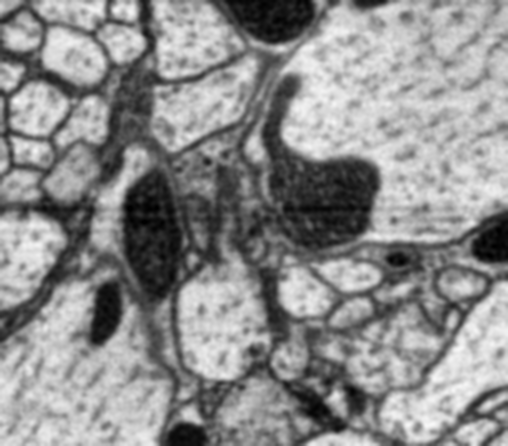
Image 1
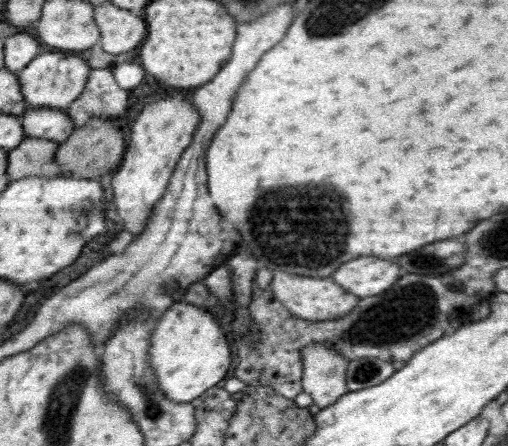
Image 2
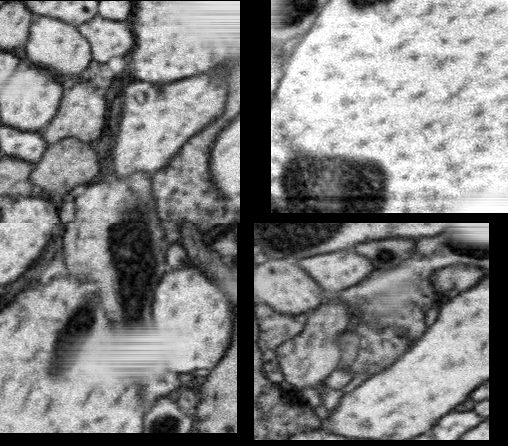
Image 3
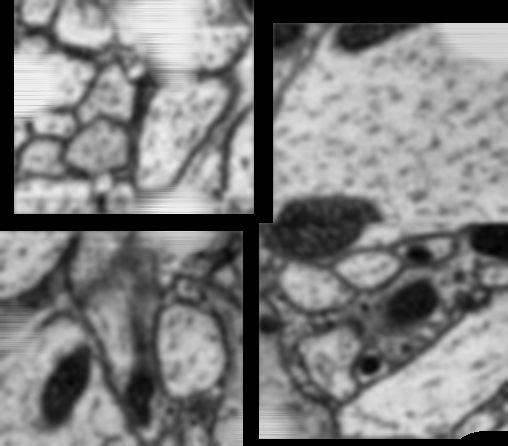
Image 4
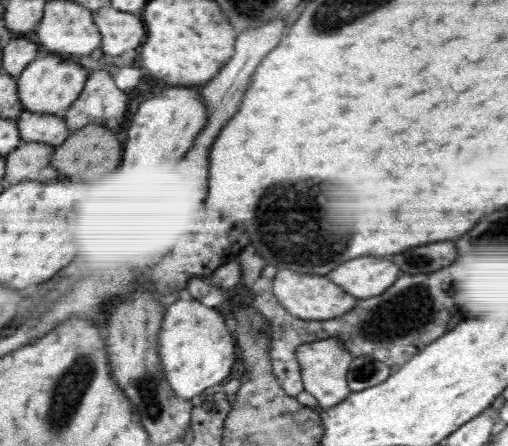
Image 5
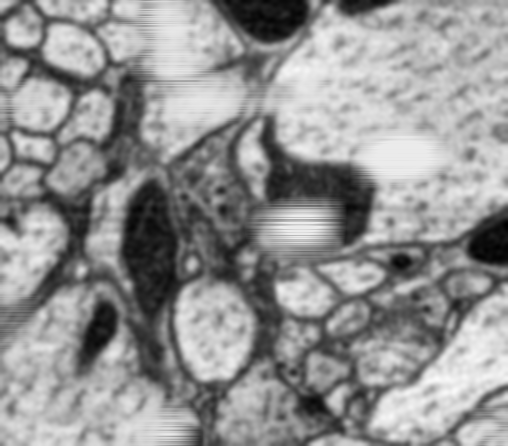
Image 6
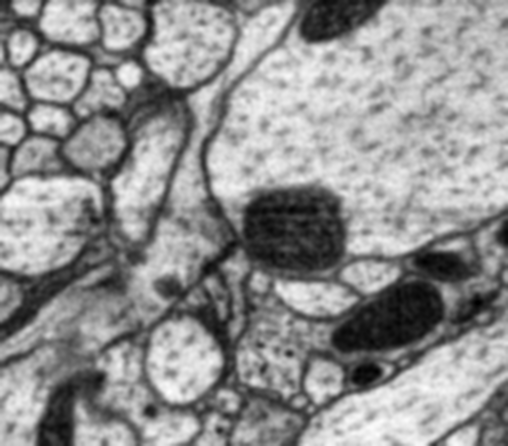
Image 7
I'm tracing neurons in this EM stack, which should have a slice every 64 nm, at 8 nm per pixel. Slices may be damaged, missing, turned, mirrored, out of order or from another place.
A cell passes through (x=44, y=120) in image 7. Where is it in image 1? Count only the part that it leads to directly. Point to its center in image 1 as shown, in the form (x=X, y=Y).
(x=25, y=151)

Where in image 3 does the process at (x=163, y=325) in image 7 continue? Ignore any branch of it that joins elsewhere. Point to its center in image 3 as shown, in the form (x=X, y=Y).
(x=194, y=318)

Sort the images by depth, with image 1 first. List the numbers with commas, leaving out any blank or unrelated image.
1, 6, 3, 4, 5, 2, 7

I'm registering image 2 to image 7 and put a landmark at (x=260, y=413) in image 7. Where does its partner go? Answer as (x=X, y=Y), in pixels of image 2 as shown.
(x=260, y=413)

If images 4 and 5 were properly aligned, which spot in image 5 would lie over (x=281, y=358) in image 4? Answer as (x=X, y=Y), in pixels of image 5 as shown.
(x=276, y=365)

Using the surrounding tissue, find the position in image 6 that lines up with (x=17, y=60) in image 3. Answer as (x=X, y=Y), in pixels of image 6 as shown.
(x=31, y=59)

